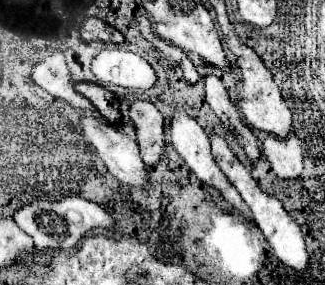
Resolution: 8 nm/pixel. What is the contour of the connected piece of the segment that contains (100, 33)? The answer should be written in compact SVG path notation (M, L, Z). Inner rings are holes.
M87 17L81 25L79 25L79 33L83 41L91 41L91 39L103 39L103 41L113 41L115 29L111 25L107 25L105 21L101 21L99 17Z

